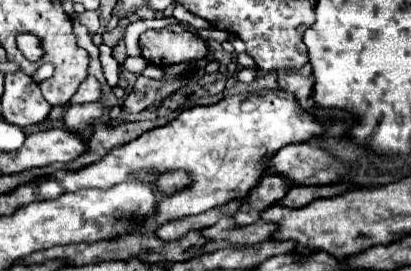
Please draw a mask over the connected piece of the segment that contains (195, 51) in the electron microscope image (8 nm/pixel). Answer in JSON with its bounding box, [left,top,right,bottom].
[139,23,207,65]

